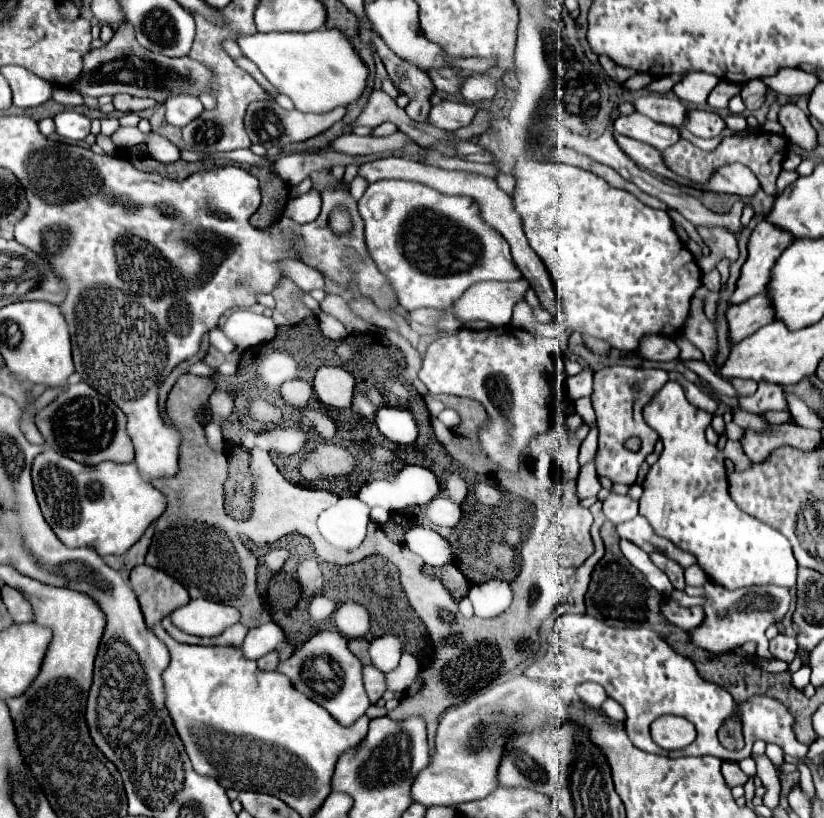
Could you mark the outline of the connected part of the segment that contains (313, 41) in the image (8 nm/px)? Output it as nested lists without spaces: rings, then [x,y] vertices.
[[[340,30],[314,32],[266,32],[242,36],[236,40],[244,56],[250,58],[270,84],[286,94],[300,112],[324,114],[338,106],[356,102],[368,82],[368,66]]]

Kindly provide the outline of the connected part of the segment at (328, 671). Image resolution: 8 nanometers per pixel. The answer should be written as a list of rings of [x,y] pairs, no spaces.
[[[324,630],[304,642],[304,646],[296,650],[286,662],[278,664],[278,672],[286,674],[294,688],[326,708],[340,726],[354,724],[370,706],[370,700],[362,686],[362,664],[346,644],[348,638],[344,638],[340,632]]]

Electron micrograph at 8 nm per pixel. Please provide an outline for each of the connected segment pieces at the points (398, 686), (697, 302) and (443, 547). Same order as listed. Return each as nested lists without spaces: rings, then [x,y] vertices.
[[[404,652],[398,668],[385,674],[387,689],[393,692],[404,692],[414,682],[419,670],[419,660],[410,653]]]
[[[692,298],[690,314],[686,318],[682,334],[704,352],[704,360],[712,366],[712,356],[714,356],[714,350],[716,350],[714,348],[716,336],[714,336],[714,328],[710,324],[710,320],[702,312],[702,300],[700,298]]]
[[[424,526],[410,528],[404,536],[404,544],[414,554],[418,554],[428,566],[444,566],[454,560],[448,542],[442,536],[438,536],[434,530]]]

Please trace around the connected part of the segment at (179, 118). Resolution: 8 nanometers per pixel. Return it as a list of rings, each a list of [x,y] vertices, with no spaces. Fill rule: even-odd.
[[[174,96],[174,98],[168,98],[164,102],[166,106],[166,120],[174,126],[184,126],[184,124],[190,124],[192,120],[196,120],[196,116],[200,116],[200,112],[204,112],[204,106],[198,98],[194,96]]]

